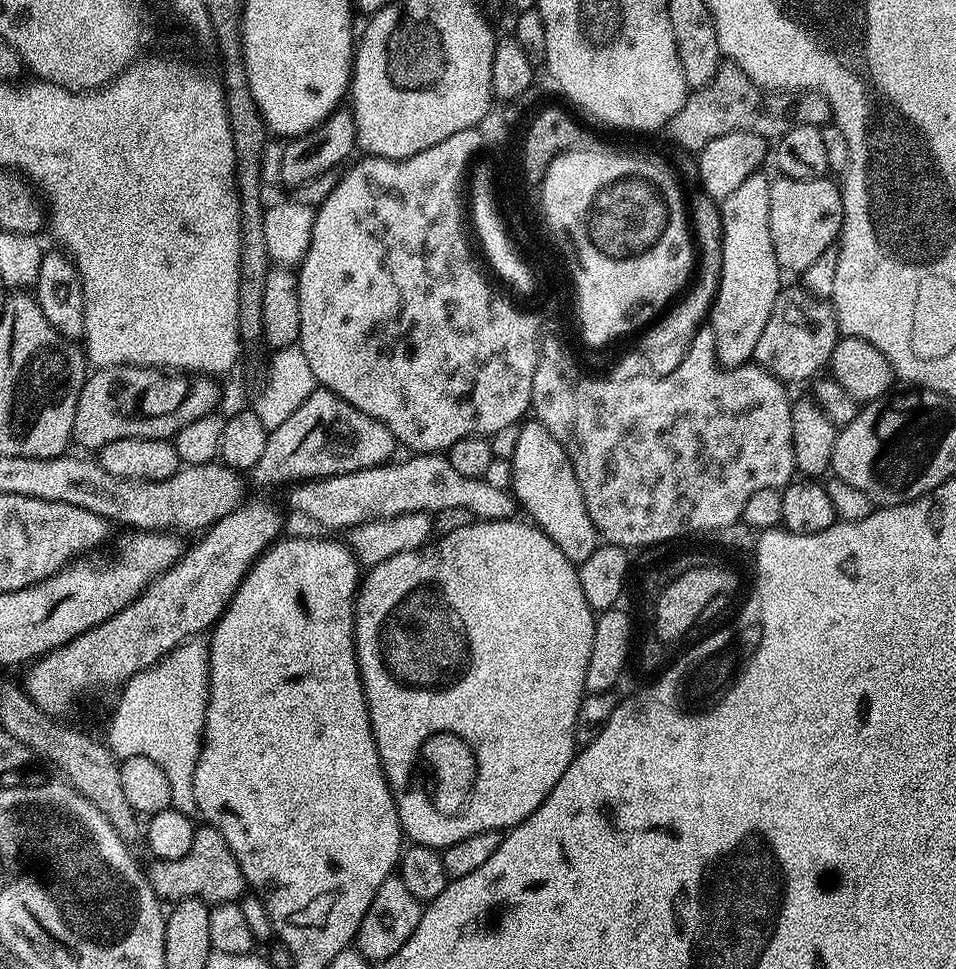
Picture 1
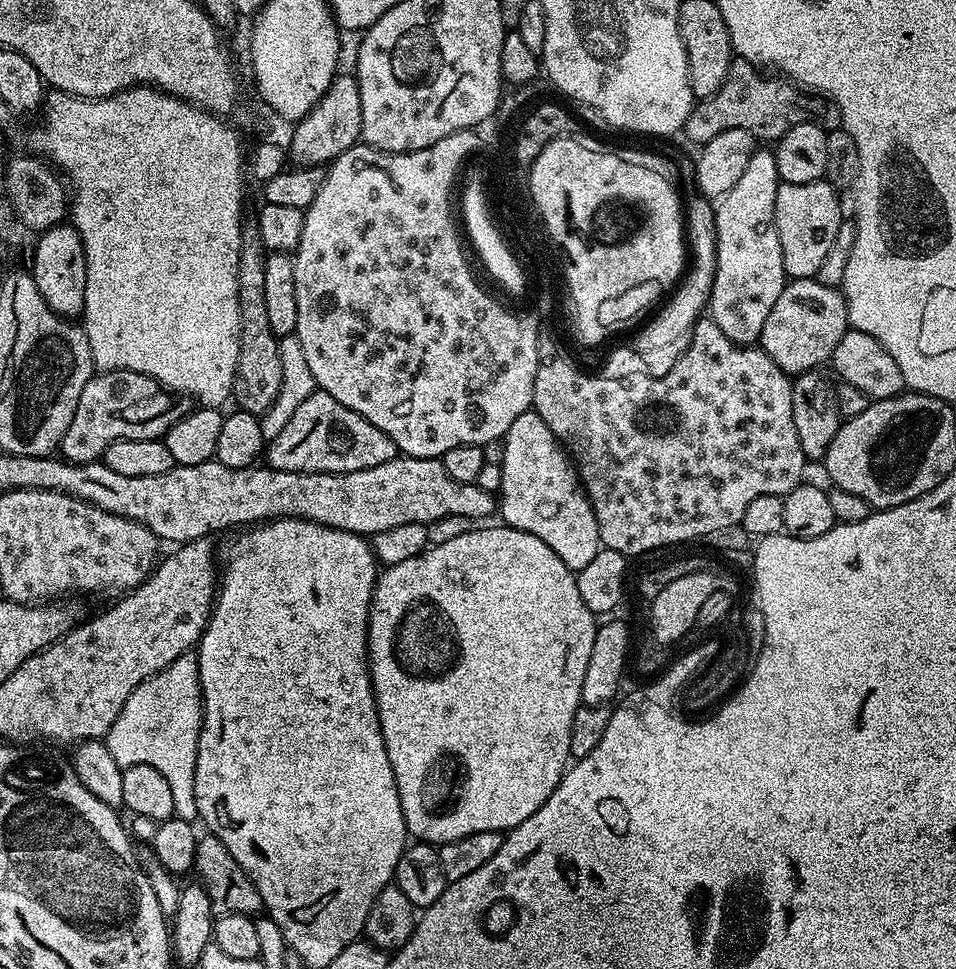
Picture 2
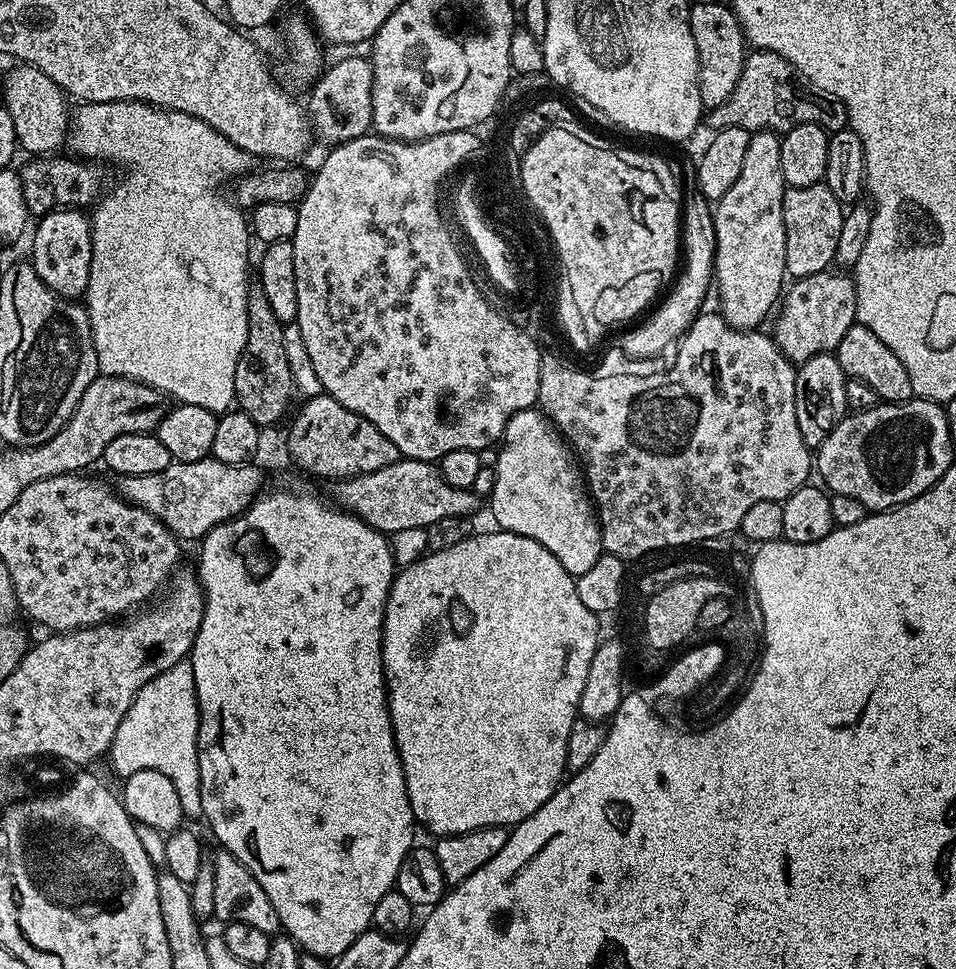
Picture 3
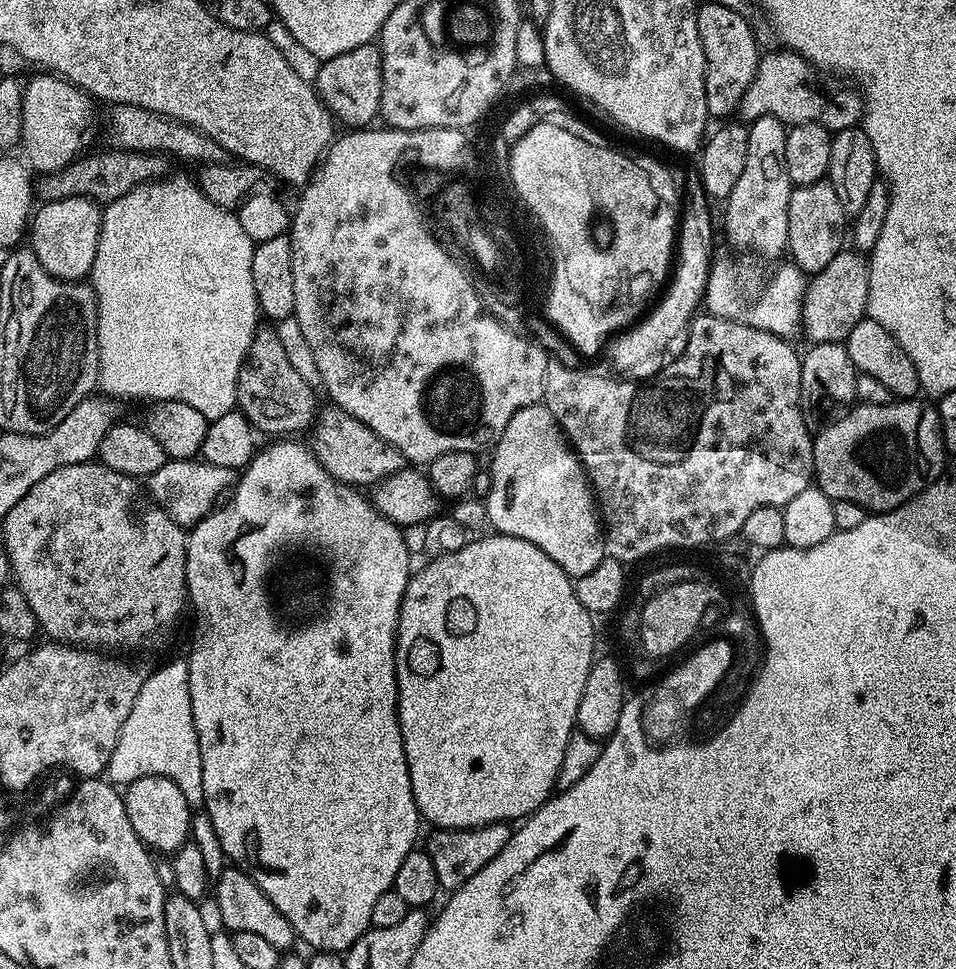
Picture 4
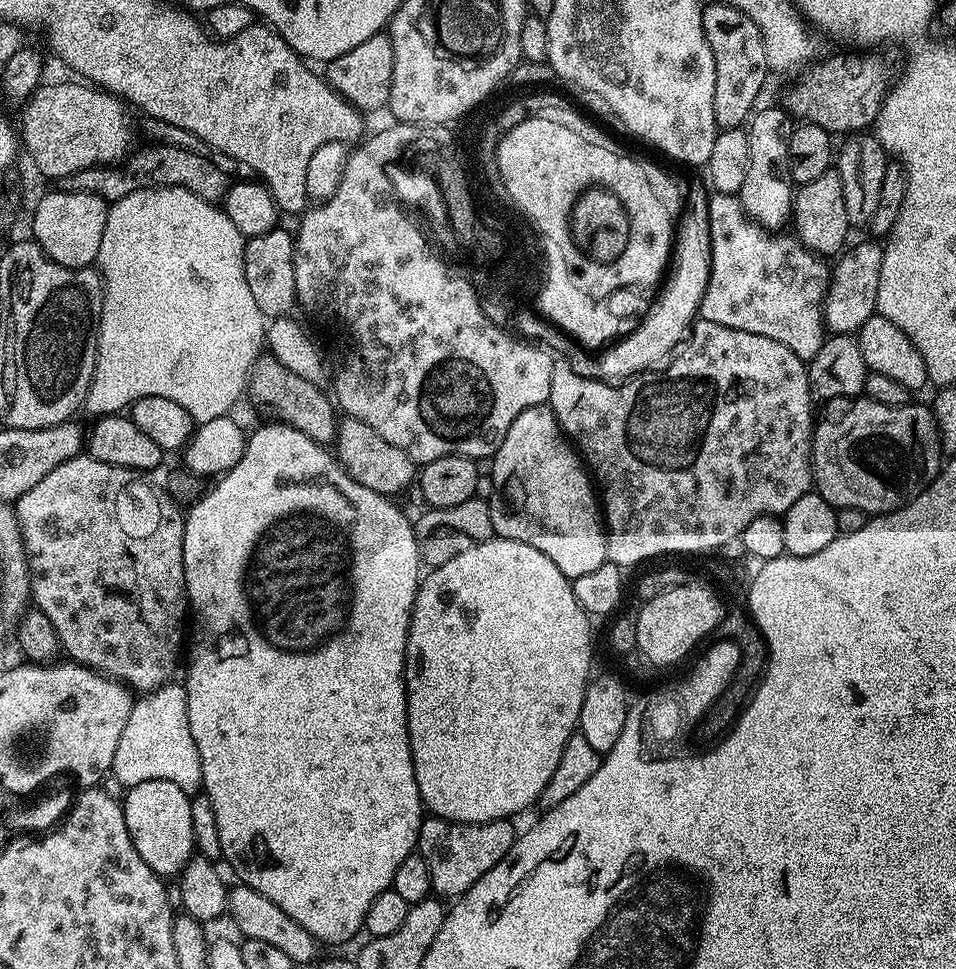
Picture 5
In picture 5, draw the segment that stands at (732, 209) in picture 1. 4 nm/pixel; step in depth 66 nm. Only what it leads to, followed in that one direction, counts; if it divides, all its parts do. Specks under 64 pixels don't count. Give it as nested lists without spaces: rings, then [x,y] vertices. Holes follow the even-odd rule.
[[[783,107],[762,108],[746,124],[750,138],[750,167],[746,170],[746,182],[742,182],[742,190],[738,195],[740,205],[750,219],[769,230],[780,230],[784,223],[789,223],[794,199],[794,185],[788,172],[790,134],[794,120]]]

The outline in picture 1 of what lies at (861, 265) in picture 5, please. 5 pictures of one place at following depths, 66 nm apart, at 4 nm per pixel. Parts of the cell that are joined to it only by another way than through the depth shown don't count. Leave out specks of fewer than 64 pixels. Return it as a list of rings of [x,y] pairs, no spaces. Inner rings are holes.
[[[803,286],[781,287],[780,297],[762,329],[762,338],[754,346],[752,360],[779,380],[808,380],[819,377],[829,367],[832,351],[838,339],[836,314],[827,299],[809,295]]]

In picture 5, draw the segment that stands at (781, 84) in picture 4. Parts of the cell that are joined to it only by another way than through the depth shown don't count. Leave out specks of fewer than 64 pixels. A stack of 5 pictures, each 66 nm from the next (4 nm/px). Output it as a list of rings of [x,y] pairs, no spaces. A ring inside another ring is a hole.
[[[868,50],[863,54],[865,56],[832,56],[825,62],[821,68],[813,70],[809,76],[804,76],[788,93],[782,101],[783,107],[797,121],[811,122],[822,126],[828,132],[833,134],[860,134],[865,130],[871,129],[876,123],[878,114],[882,110],[884,100],[888,96],[888,89],[896,83],[902,72],[902,60],[888,50],[888,53],[883,56],[883,51]]]

